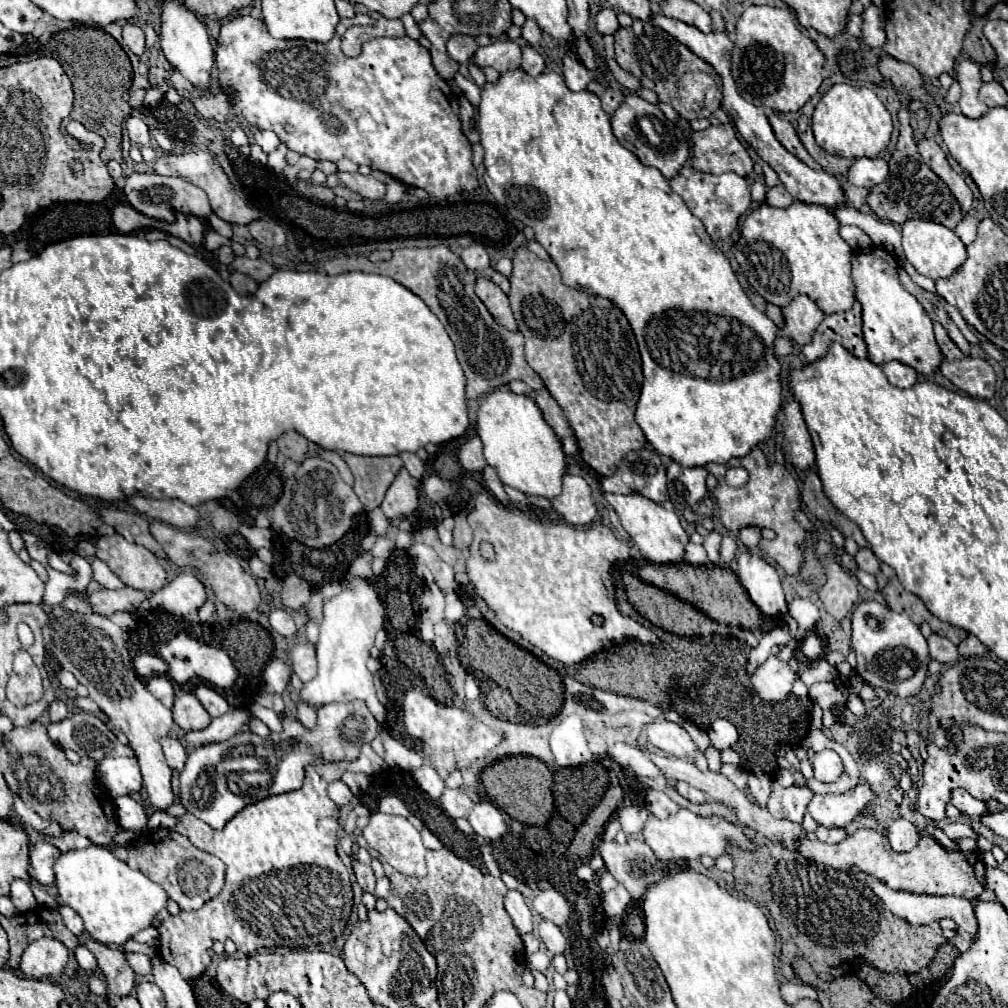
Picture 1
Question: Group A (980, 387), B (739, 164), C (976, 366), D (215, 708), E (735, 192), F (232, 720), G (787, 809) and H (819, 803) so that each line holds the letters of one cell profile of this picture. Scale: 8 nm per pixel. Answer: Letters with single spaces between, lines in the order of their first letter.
A C
B
D
E
F
G
H

